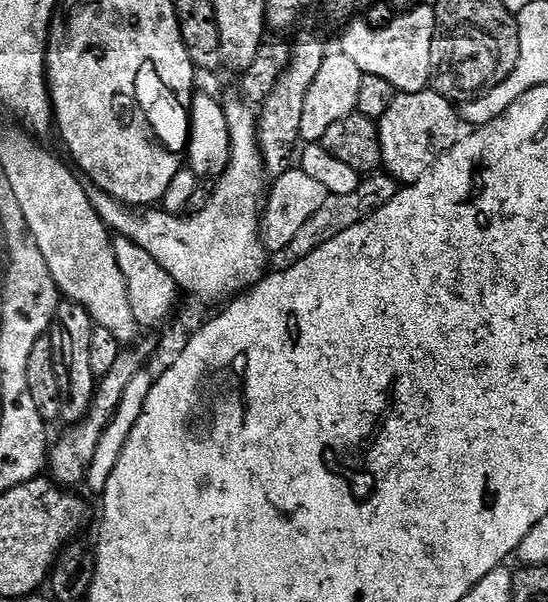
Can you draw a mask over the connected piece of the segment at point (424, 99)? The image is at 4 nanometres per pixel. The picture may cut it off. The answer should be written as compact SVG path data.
M426 90L423 92L403 92L391 102L387 114L379 121L381 130L381 162L384 171L402 185L411 186L436 160L441 159L446 152L455 147L459 139L459 112L453 101L443 98L438 92Z

